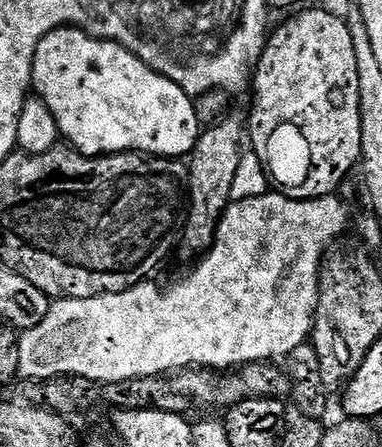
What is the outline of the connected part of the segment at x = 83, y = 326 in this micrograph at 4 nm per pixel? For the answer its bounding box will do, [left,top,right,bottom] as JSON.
[18,191,350,385]

